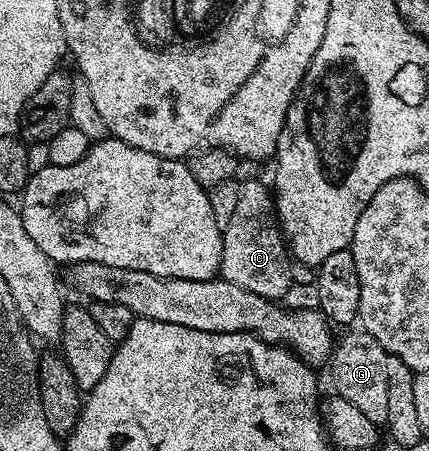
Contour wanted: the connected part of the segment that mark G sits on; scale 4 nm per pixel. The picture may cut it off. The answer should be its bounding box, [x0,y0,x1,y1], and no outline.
[329,328,389,427]

